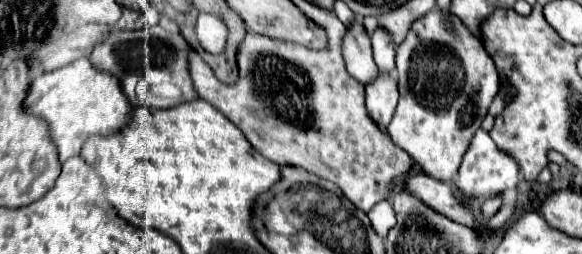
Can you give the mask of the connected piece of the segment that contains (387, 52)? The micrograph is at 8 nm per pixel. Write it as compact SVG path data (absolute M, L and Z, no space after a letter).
M377 29L373 33L371 41L373 41L373 57L375 57L379 71L393 73L395 71L395 47L393 47L389 35L385 35L385 31Z

